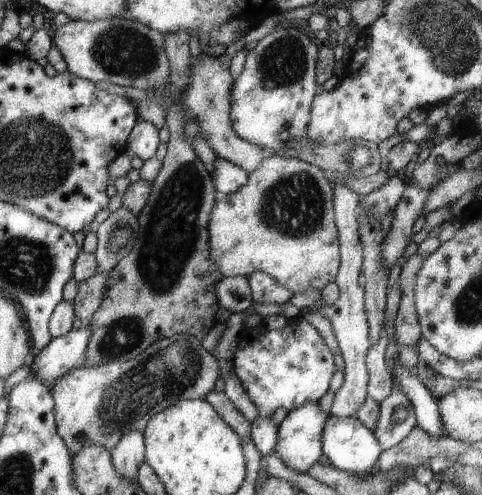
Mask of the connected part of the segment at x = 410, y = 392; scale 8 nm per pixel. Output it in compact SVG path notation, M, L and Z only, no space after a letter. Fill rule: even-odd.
M395 360L393 372L395 382L402 386L402 391L406 393L412 403L418 426L435 437L446 435L437 409L437 400L431 395L431 392L416 375L412 374L411 370L401 368L397 360Z

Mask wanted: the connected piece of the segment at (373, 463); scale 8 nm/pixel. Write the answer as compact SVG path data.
M329 415L322 438L323 454L330 460L329 465L352 474L361 475L378 467L384 450L374 432L360 419L354 417L337 417Z

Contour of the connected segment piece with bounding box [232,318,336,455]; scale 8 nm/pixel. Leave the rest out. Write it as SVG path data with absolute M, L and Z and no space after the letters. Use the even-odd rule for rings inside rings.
M304 318L304 336L296 334L296 322L289 322L282 330L270 330L260 322L253 327L245 326L239 332L239 341L232 357L234 374L241 380L246 394L256 405L259 415L251 422L251 438L254 446L262 455L272 454L278 444L278 427L272 422L272 413L279 408L295 411L306 403L318 403L320 398L328 392L328 384L336 372L334 368L334 353L328 348L326 338L310 324L306 324Z

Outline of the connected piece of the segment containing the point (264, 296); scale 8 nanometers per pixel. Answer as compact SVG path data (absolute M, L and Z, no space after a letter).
M256 271L248 277L251 297L253 302L280 304L288 303L291 299L291 290L284 288L280 282L272 276Z

